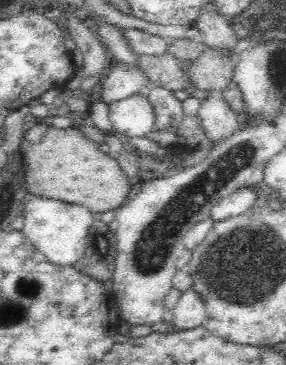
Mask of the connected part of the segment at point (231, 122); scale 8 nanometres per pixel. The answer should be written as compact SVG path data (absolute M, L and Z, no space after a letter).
M208 91L196 113L204 120L208 134L220 141L236 132L233 127L237 124L240 112L234 111L222 92Z

